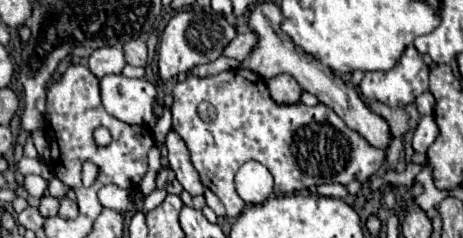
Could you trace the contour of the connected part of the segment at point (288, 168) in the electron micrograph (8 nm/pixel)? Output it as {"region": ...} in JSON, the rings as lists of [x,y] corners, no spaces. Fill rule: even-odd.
{"region":[[[234,68],[208,78],[188,78],[172,90],[172,130],[186,142],[202,184],[222,200],[228,218],[236,218],[244,210],[244,200],[234,190],[234,174],[248,160],[258,160],[270,170],[276,194],[310,190],[332,182],[366,182],[382,168],[386,152],[348,128],[328,106],[272,104],[262,80],[252,70]],[[211,107],[216,110],[216,120],[206,114]]]}

